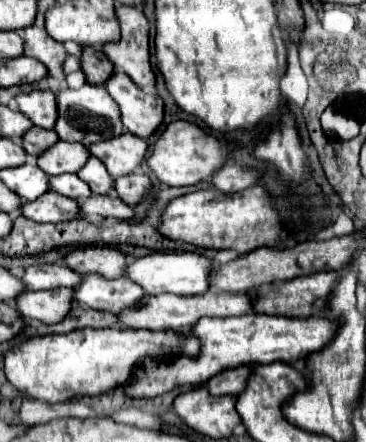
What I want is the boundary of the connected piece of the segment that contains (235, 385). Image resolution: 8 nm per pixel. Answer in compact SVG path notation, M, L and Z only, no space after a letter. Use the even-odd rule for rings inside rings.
M238 366L236 370L224 370L216 374L216 378L210 378L206 382L206 388L212 396L236 396L240 390L244 390L244 378L248 378L248 366Z

